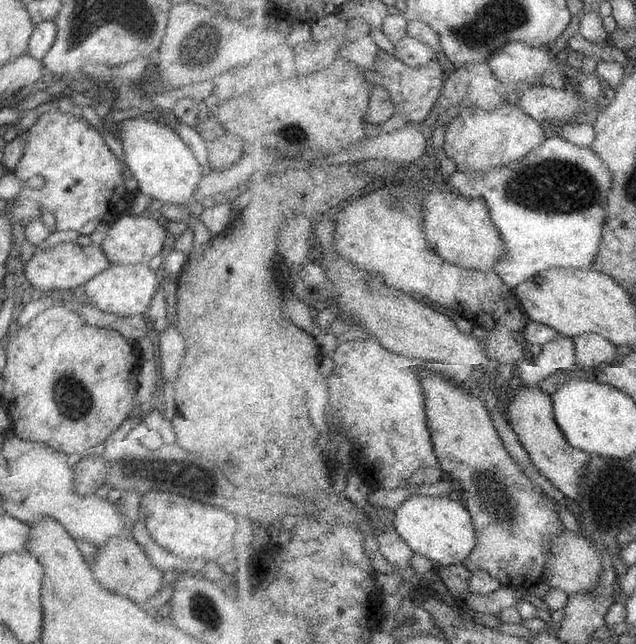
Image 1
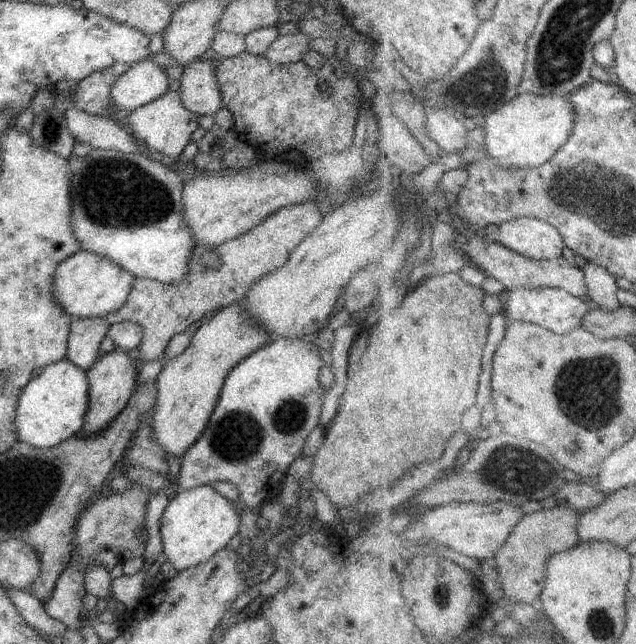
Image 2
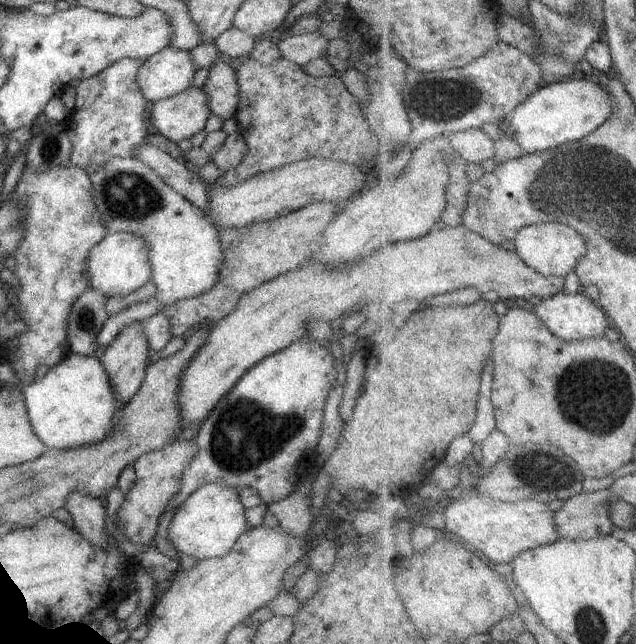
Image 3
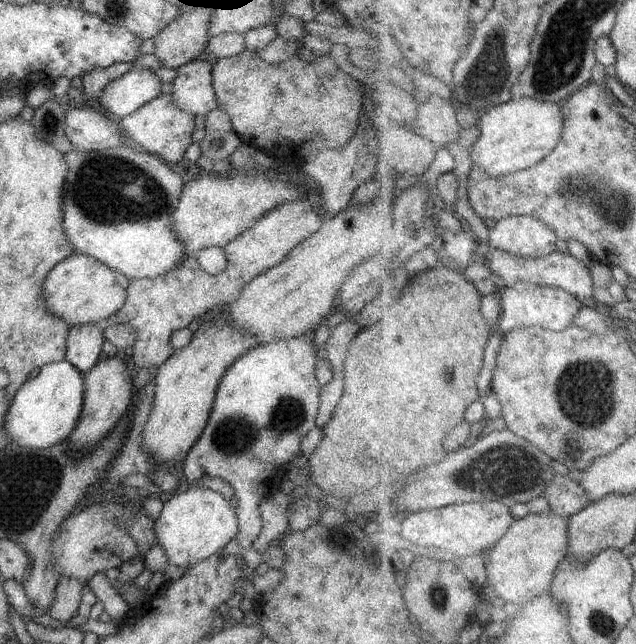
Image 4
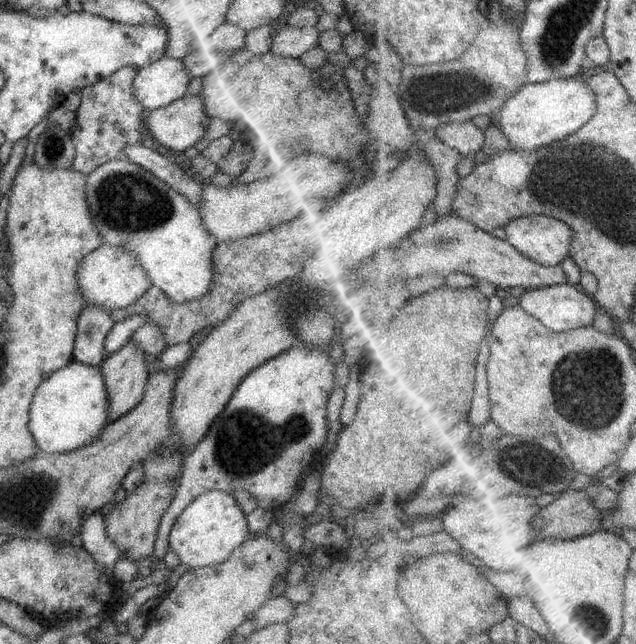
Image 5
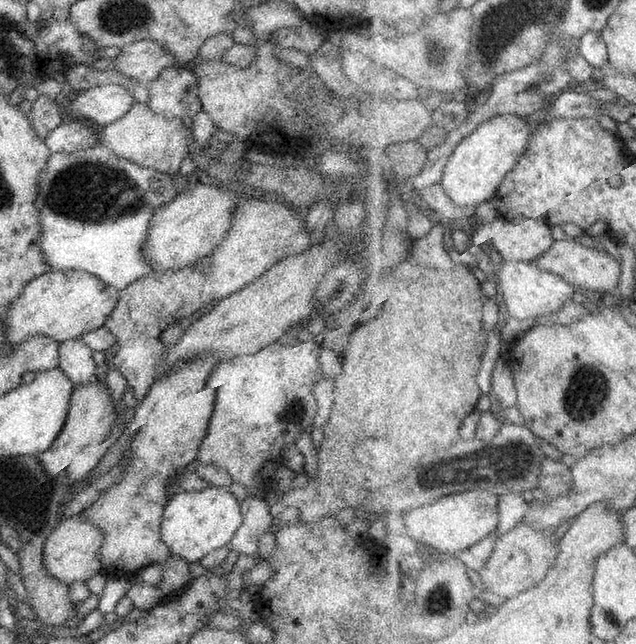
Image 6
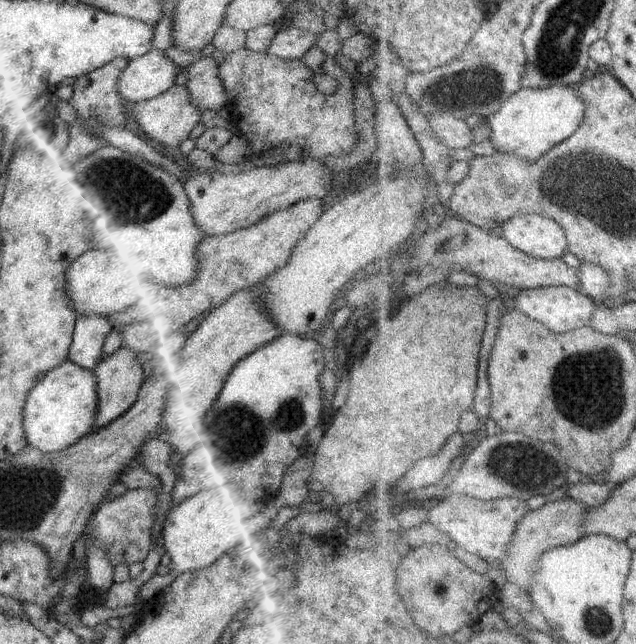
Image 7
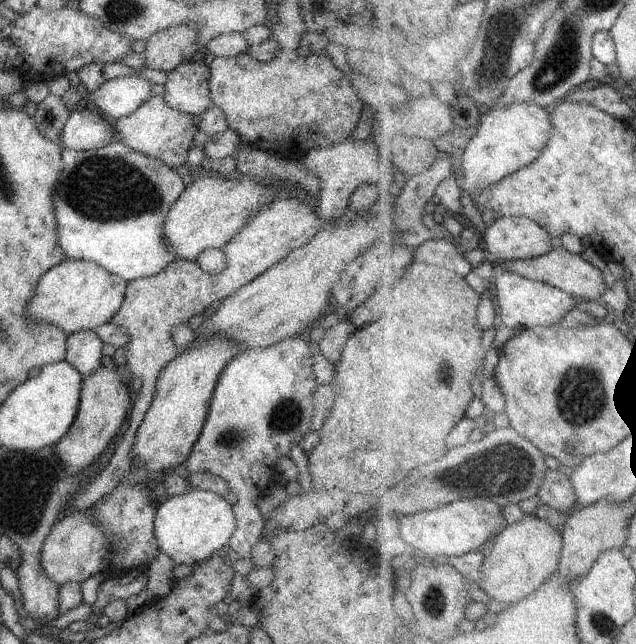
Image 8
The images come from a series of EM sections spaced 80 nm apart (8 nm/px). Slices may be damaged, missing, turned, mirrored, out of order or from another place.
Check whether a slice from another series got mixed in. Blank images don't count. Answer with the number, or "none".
none

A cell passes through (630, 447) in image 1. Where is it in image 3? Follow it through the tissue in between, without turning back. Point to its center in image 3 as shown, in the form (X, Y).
(74, 405)

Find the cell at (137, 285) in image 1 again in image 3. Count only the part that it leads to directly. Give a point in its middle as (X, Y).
(573, 317)

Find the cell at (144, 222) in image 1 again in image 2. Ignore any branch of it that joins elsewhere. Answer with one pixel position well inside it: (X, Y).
(537, 239)

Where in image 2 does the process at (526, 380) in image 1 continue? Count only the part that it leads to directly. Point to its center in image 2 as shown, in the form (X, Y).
(85, 335)

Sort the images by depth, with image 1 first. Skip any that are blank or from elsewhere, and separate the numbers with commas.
1, 6, 8, 4, 2, 7, 5, 3

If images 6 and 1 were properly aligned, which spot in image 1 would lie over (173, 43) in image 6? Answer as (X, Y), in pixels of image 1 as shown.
(461, 37)

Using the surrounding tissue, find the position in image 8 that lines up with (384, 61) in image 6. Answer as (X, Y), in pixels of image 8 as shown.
(393, 56)

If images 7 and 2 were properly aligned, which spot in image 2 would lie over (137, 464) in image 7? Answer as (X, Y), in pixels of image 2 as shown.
(135, 460)

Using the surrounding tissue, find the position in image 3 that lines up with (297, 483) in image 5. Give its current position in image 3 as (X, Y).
(293, 477)

